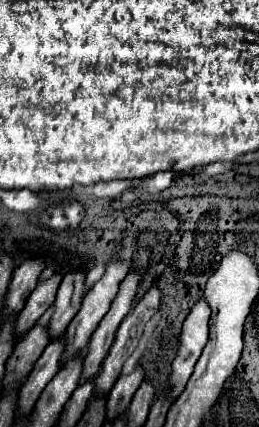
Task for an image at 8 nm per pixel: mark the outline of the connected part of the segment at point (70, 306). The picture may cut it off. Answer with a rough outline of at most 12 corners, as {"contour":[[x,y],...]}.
{"contour":[[84,270],[64,276],[48,322],[50,338],[64,334],[84,298]]}

